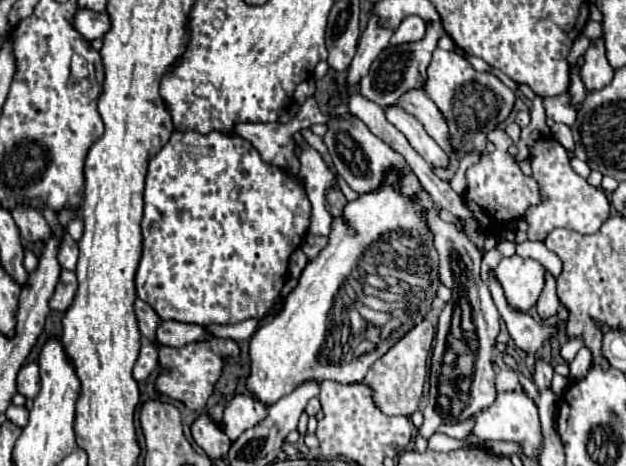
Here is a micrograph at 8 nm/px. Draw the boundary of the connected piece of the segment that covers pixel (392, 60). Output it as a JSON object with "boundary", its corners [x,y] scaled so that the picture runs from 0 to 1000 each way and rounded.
{"boundary":[[[690,45],[681,58],[681,79],[671,84],[668,92],[645,92],[636,101],[617,101],[607,122],[594,135],[588,161],[581,161],[581,170],[575,170],[575,200],[597,217],[607,230],[620,230],[629,225],[636,217],[636,208],[658,191],[658,187],[674,187],[677,170],[681,170],[681,144],[690,127],[690,114],[703,88],[703,79],[709,79],[712,67],[706,58],[703,45]]]}

